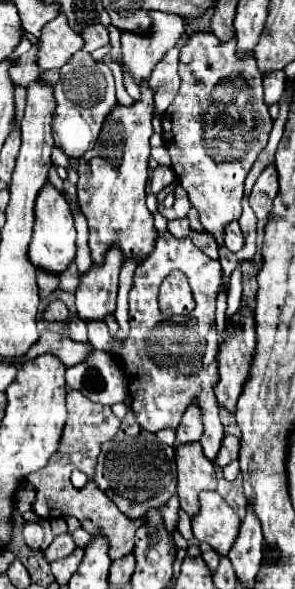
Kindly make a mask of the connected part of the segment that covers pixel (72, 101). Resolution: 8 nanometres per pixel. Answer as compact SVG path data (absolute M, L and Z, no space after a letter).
M79 50L61 70L61 80L55 86L55 116L53 116L53 136L55 144L69 156L81 158L97 142L101 124L109 110L115 106L115 80L107 64L97 62L91 54Z

